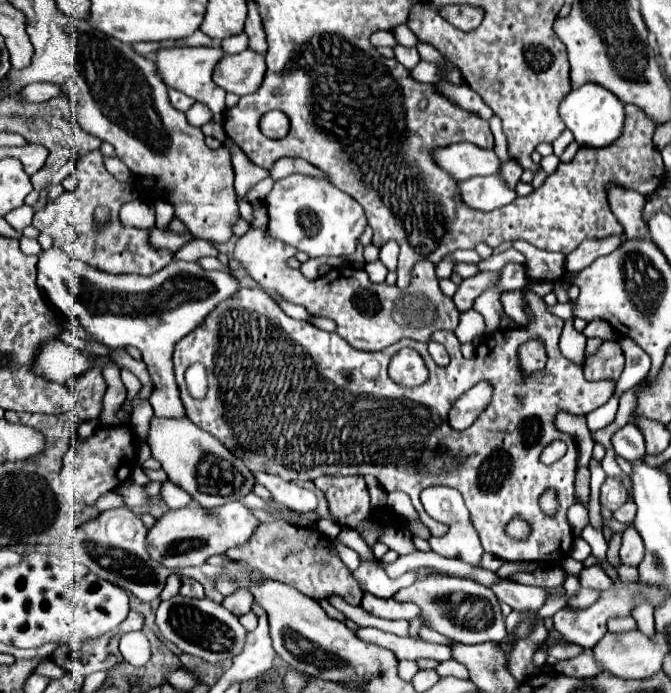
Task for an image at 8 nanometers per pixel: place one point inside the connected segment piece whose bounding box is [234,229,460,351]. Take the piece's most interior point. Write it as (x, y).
(370, 317)

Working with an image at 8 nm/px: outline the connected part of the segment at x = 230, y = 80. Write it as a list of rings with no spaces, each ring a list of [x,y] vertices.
[[[246,49],[236,55],[222,57],[214,69],[212,79],[224,91],[230,91],[242,97],[260,89],[264,81],[264,73],[266,73],[264,55],[252,49]]]

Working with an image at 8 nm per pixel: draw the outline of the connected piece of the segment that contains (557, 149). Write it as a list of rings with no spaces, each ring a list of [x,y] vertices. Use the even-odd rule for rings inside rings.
[[[564,129],[564,131],[562,131],[562,135],[560,135],[560,137],[558,137],[558,139],[552,143],[554,153],[560,157],[560,155],[562,155],[562,151],[564,151],[564,149],[566,149],[570,143],[572,143],[572,133],[570,133],[568,129]]]

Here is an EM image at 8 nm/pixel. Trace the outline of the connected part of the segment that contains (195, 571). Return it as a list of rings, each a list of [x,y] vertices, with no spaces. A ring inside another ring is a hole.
[[[204,563],[201,566],[196,567],[185,567],[180,568],[176,571],[176,575],[183,578],[193,578],[204,586],[206,597],[216,603],[222,601],[222,595],[215,592],[214,590],[214,580],[216,576],[219,576],[222,573],[222,567],[212,566],[207,563]]]

